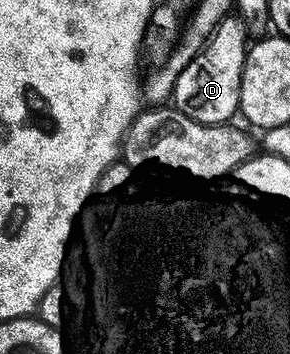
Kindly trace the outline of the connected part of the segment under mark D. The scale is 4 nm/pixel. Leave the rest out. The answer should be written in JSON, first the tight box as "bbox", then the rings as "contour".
{"bbox":[173,16,249,126],"contour":[[[228,16],[222,24],[215,29],[215,35],[208,41],[207,45],[194,60],[181,72],[177,80],[177,88],[173,99],[174,109],[180,114],[189,116],[197,124],[211,126],[226,126],[232,121],[231,117],[240,113],[239,105],[241,104],[241,84],[243,83],[243,73],[247,63],[247,52],[249,49],[249,30],[238,17]]]}

